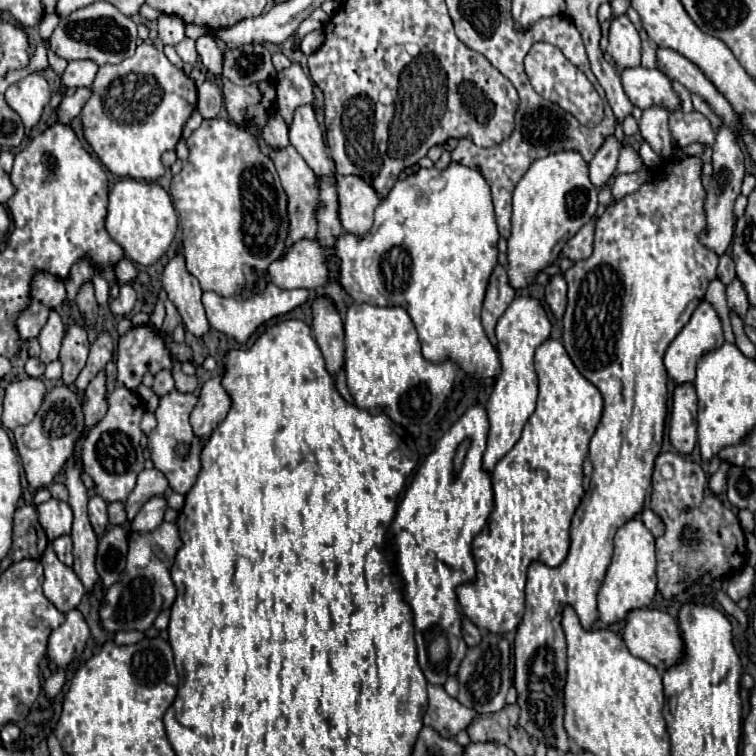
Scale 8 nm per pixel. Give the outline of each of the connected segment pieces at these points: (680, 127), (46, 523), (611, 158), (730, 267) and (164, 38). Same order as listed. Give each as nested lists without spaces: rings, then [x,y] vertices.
[[[682,110],[670,112],[668,126],[670,126],[672,140],[676,144],[680,144],[682,148],[692,142],[702,142],[706,146],[712,146],[714,138],[716,138],[714,130],[710,128],[710,122],[696,110],[692,110],[688,114]]]
[[[50,498],[48,502],[38,506],[38,518],[40,518],[40,524],[46,530],[50,542],[72,532],[74,514],[72,514],[72,508],[68,506],[68,502]]]
[[[612,136],[612,138],[608,138],[608,142],[604,142],[604,146],[596,152],[596,156],[592,158],[592,162],[588,164],[588,168],[590,168],[590,182],[596,188],[606,186],[606,182],[614,174],[616,162],[618,162],[618,152],[620,152],[618,142]]]
[[[723,254],[719,257],[719,264],[717,267],[717,277],[721,282],[728,286],[736,277],[735,264],[731,257],[727,254]]]
[[[160,16],[158,18],[158,38],[164,46],[176,46],[184,40],[184,22],[180,18],[172,16]]]

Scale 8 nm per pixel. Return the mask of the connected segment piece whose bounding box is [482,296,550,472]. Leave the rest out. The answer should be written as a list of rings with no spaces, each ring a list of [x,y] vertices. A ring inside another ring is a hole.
[[[518,296],[508,306],[508,310],[500,316],[496,324],[496,338],[498,338],[498,352],[500,352],[500,364],[502,374],[496,380],[492,394],[486,402],[486,412],[490,420],[488,430],[488,446],[482,458],[482,466],[486,472],[492,472],[500,458],[504,458],[514,444],[522,436],[522,428],[528,422],[528,418],[534,414],[536,408],[536,396],[538,396],[538,376],[534,370],[534,350],[548,340],[550,336],[550,320],[540,306],[536,298]]]

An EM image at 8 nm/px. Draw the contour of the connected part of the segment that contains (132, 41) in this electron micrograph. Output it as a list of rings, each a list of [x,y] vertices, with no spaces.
[[[94,2],[92,6],[80,8],[72,12],[68,18],[62,18],[56,26],[50,48],[54,54],[58,54],[64,60],[94,60],[98,66],[104,64],[120,64],[122,60],[130,58],[136,52],[136,24],[132,18],[120,14],[112,4],[108,2]]]

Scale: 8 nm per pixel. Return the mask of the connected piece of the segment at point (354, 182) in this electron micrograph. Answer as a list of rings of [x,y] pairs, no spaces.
[[[338,176],[338,218],[344,232],[362,238],[372,228],[374,210],[380,204],[378,194],[362,178]]]

